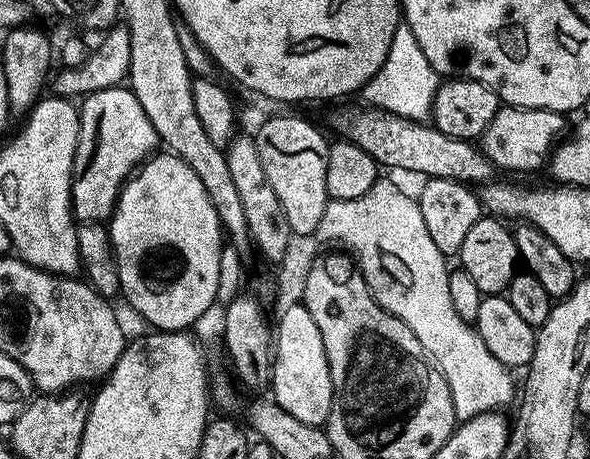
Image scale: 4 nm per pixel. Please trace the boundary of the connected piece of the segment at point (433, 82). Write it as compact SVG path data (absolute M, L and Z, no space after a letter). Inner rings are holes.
M398 25L387 53L387 61L383 61L379 73L375 73L375 77L363 88L364 102L417 122L426 122L432 114L435 93L440 84L440 76L427 57L423 57L423 49L419 49L415 33L411 33L407 26Z

